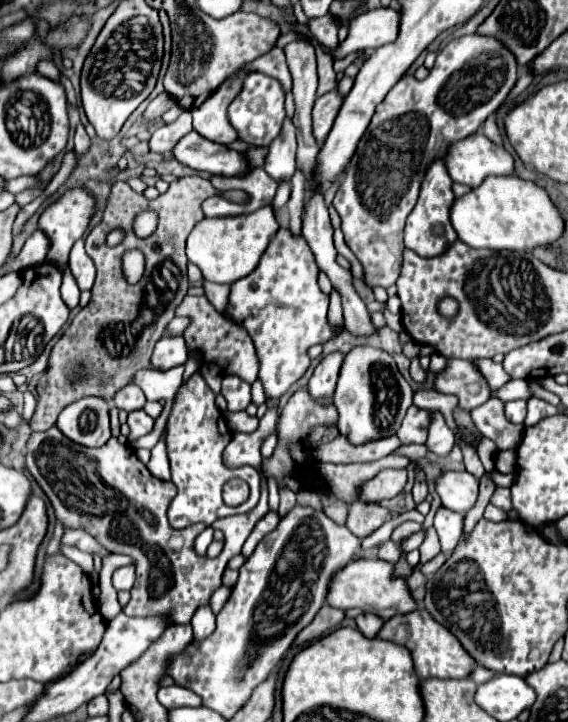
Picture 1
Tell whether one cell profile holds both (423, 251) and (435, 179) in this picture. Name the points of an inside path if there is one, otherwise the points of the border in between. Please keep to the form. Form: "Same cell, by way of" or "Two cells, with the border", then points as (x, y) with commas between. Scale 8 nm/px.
Same cell, by way of (420, 204)

